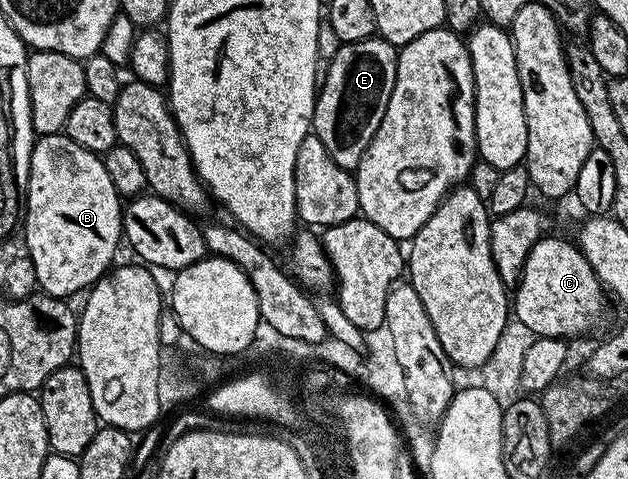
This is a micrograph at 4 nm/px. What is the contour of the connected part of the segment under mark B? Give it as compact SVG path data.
M64 132L47 133L38 136L33 142L31 151L31 163L29 164L29 189L25 193L25 216L23 218L23 233L25 229L25 245L27 256L34 264L35 275L40 292L48 293L50 297L59 297L62 299L72 298L72 293L88 290L97 284L105 276L107 270L114 264L113 256L117 253L117 244L123 241L123 201L118 197L111 179L107 176L107 167L104 160L98 154L87 151L79 147L79 143L71 143L71 139L66 137Z

